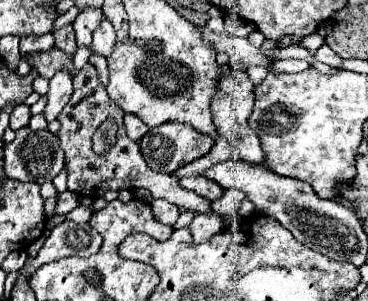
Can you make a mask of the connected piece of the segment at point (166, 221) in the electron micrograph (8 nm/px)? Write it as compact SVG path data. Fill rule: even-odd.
M155 199L153 203L151 203L151 207L153 207L153 215L155 215L155 219L159 221L159 223L163 223L163 225L175 225L175 221L177 221L177 217L179 217L179 207L177 205L171 205L171 203L167 203L167 201L163 201L163 199Z

